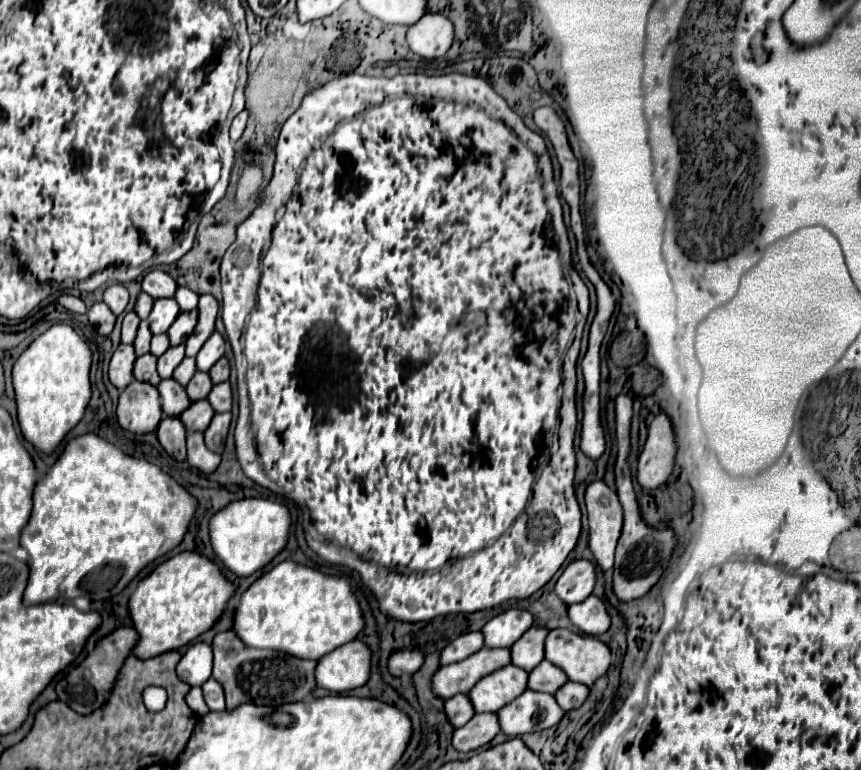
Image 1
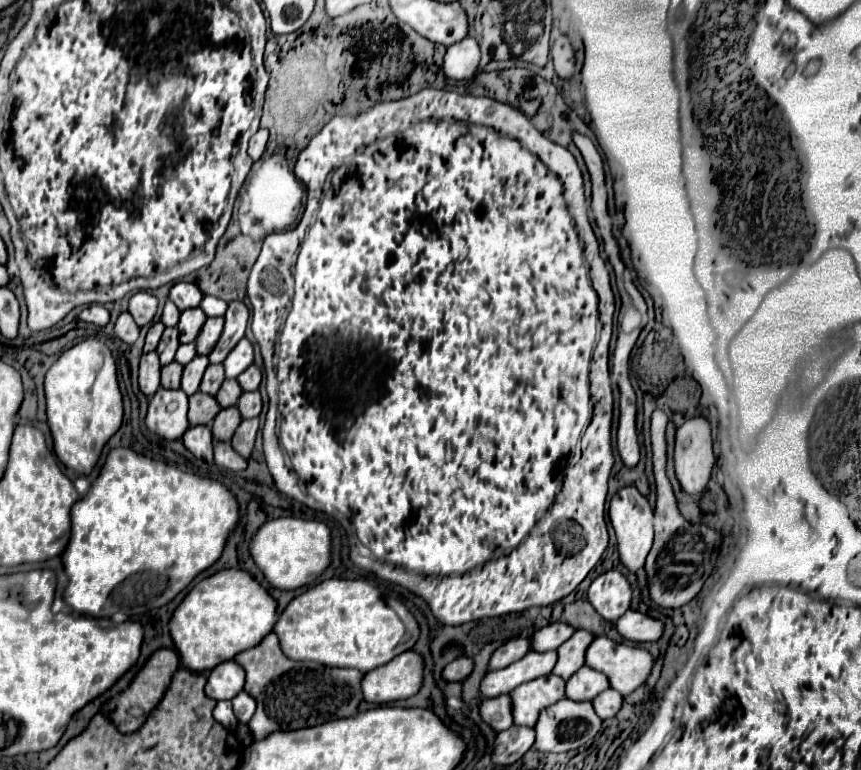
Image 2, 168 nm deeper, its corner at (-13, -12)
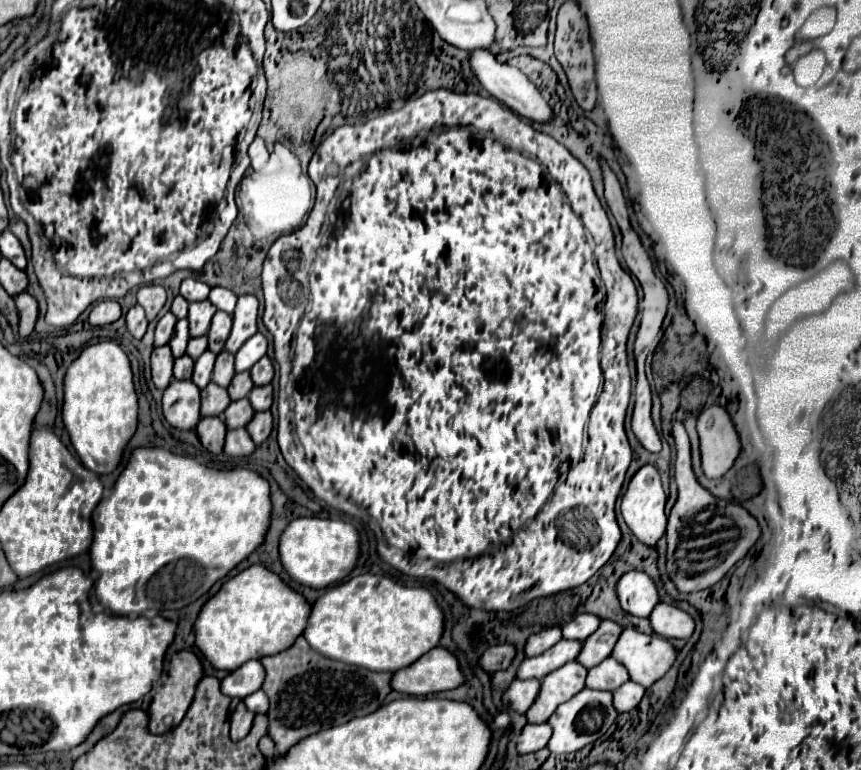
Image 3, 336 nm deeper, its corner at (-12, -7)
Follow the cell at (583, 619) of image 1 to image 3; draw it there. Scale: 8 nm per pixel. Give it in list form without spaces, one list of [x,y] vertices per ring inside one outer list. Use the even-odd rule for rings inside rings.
[[[658,605],[650,615],[652,629],[668,639],[690,639],[694,633],[694,619],[674,605]]]

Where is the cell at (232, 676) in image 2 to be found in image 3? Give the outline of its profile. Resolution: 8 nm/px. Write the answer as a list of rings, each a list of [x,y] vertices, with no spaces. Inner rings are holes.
[[[248,661],[240,669],[232,671],[226,679],[222,679],[222,693],[228,697],[244,699],[258,689],[262,689],[264,683],[264,667],[260,661]]]

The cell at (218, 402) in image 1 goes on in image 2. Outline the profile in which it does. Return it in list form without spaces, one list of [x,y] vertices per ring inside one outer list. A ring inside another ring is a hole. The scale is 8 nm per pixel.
[[[243,392],[239,402],[237,402],[237,408],[241,412],[241,418],[259,416],[259,412],[261,412],[261,396],[259,396],[259,392]]]

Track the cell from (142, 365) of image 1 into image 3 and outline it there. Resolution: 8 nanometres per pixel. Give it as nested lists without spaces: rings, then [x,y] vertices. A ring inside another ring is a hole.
[[[184,355],[178,357],[174,363],[174,379],[190,379],[192,377],[192,367],[194,367],[194,359]]]

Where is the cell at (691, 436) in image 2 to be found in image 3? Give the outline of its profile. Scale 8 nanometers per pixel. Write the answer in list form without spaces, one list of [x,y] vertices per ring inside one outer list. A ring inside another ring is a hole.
[[[712,405],[708,409],[704,409],[698,417],[698,435],[700,435],[700,449],[702,449],[702,469],[706,473],[706,477],[722,477],[726,475],[734,461],[738,459],[738,451],[742,451],[742,445],[738,449],[738,433],[734,427],[732,417],[728,415],[728,411],[720,405]]]

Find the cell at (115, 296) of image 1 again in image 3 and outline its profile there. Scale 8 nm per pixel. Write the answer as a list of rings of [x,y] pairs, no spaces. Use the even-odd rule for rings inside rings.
[[[142,285],[138,291],[138,303],[144,307],[148,321],[152,321],[166,303],[166,291],[162,285]]]

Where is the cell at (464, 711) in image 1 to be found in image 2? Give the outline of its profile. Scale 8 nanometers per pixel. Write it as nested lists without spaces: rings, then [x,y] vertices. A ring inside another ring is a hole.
[[[507,694],[497,696],[497,698],[483,700],[479,704],[479,714],[481,714],[481,720],[487,726],[491,726],[491,730],[495,730],[495,732],[507,730],[513,724],[511,702],[509,702],[509,696]]]

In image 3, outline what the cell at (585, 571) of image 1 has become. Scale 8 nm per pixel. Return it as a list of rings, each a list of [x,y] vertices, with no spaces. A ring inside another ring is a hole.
[[[630,571],[622,575],[616,591],[622,609],[636,617],[650,617],[652,607],[660,603],[656,583],[644,571]]]

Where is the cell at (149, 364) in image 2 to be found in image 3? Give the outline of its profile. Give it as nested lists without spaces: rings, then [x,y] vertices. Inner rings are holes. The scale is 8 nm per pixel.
[[[168,345],[164,347],[156,347],[152,351],[152,381],[158,389],[166,389],[170,385],[172,379],[172,351]]]

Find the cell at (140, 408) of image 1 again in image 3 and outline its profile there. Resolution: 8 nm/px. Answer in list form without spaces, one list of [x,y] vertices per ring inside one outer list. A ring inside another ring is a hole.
[[[172,381],[162,397],[166,421],[176,429],[194,429],[200,421],[200,389],[192,381]]]

